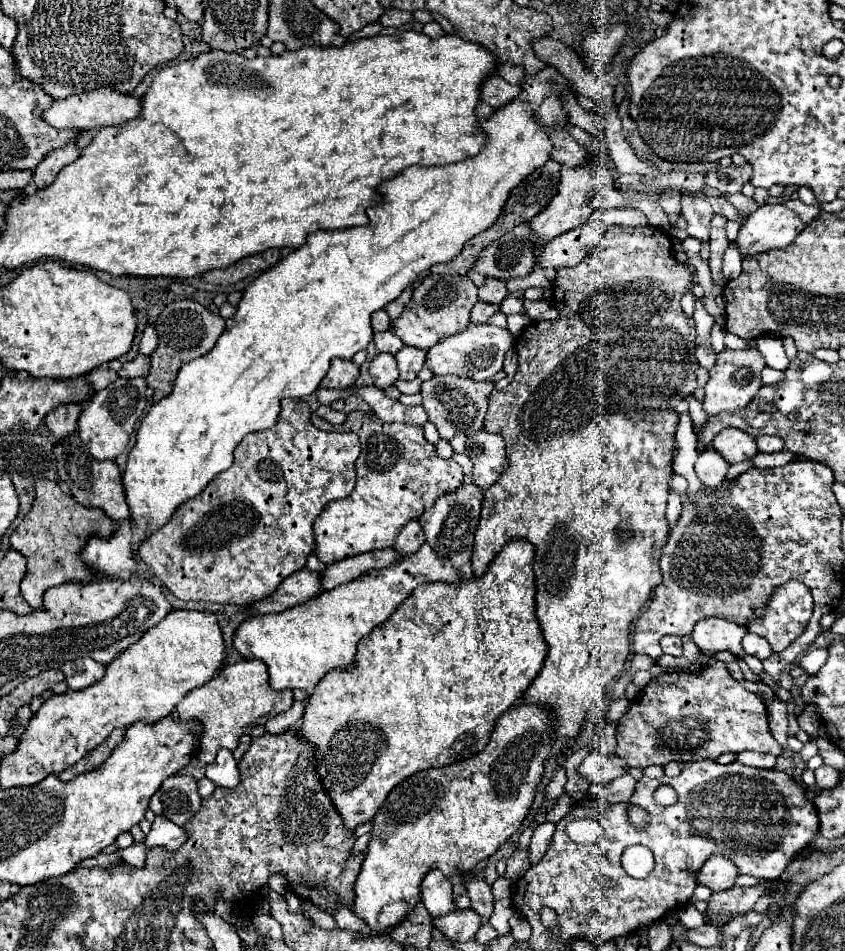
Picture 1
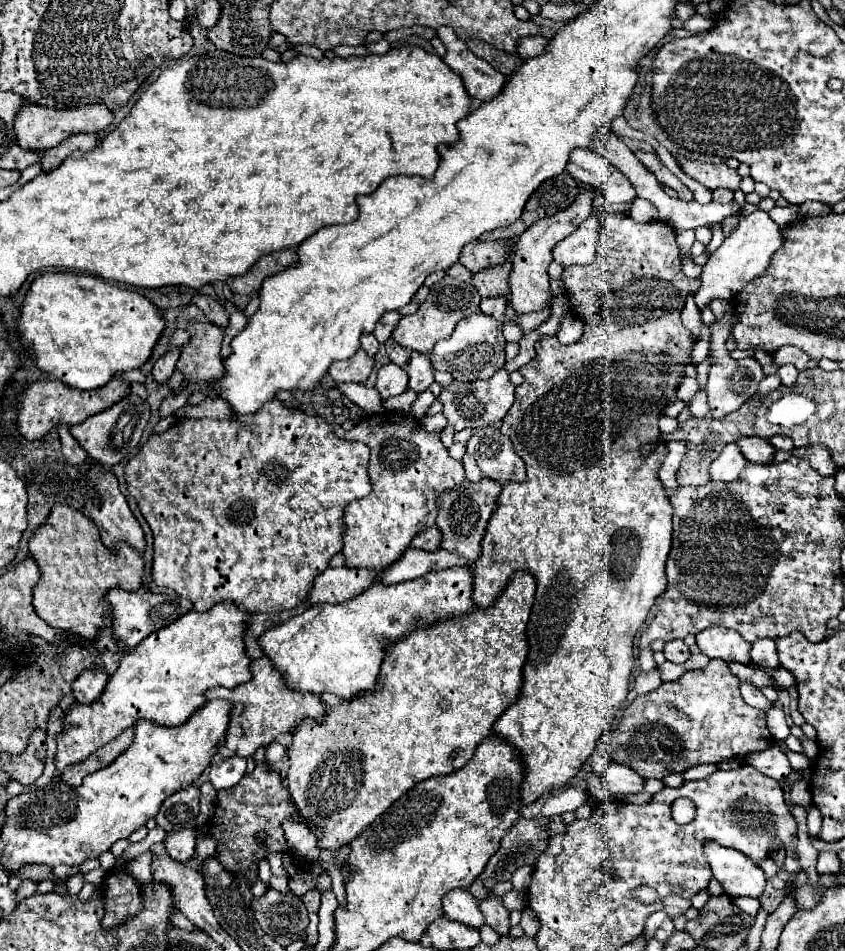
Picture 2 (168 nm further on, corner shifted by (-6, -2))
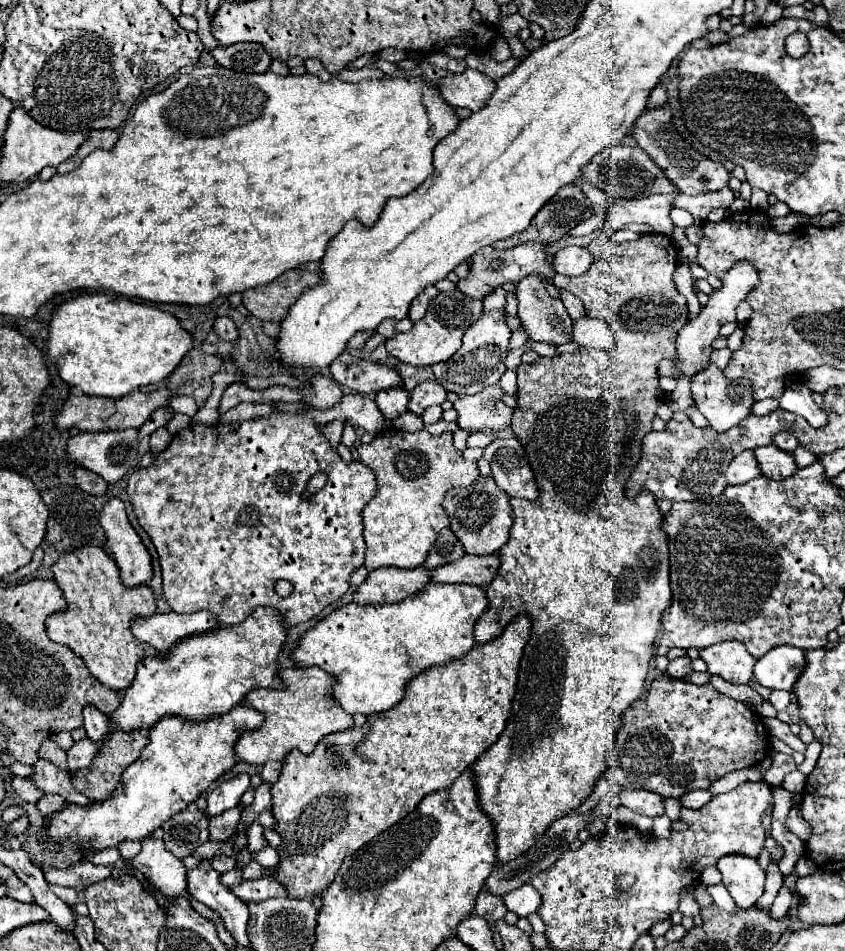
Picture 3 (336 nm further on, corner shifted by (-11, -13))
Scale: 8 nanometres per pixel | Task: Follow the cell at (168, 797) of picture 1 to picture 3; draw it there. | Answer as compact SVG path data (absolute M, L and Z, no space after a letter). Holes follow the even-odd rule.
M191 803L181 813L173 815L167 823L163 823L163 841L167 851L175 857L185 859L191 855L199 845L209 841L209 819Z

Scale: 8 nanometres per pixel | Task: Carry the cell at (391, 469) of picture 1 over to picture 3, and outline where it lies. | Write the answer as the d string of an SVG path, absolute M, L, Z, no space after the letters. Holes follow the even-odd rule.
M387 429L375 435L375 441L369 445L359 445L359 461L363 461L375 473L377 493L363 509L363 525L365 525L365 567L367 571L379 567L401 567L415 569L423 565L429 549L433 547L439 531L449 525L447 511L443 509L443 497L451 487L467 487L479 477L479 467L475 461L465 461L463 453L453 447L453 433L445 431L437 437L429 435L425 429L417 433Z

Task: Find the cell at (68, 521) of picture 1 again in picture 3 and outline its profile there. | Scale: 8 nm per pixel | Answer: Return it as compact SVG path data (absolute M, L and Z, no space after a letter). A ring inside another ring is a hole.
M95 545L63 553L63 557L51 569L69 607L65 613L57 613L47 619L45 627L49 639L55 643L63 643L73 653L77 653L89 673L107 689L113 689L117 693L127 691L135 679L139 659L163 657L163 653L151 649L145 643L139 643L131 633L133 619L157 613L151 587L139 585L135 589L127 589L121 583L115 561Z

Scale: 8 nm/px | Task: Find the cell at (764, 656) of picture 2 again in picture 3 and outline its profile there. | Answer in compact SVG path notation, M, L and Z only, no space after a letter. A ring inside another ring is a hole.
M779 645L755 663L753 677L767 689L791 691L805 671L805 649L795 645Z

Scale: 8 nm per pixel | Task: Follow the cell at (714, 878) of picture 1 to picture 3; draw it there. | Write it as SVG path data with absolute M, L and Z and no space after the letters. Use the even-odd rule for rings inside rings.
M739 853L727 855L719 859L717 869L721 871L723 885L727 887L737 907L749 909L763 895L765 871L761 869L757 859Z

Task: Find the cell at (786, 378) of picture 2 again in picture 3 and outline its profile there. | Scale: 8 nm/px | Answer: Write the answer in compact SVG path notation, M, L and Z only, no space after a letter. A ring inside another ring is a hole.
M793 383L785 389L779 399L779 409L805 417L813 429L823 429L827 425L827 415L813 403L811 391L803 383Z

